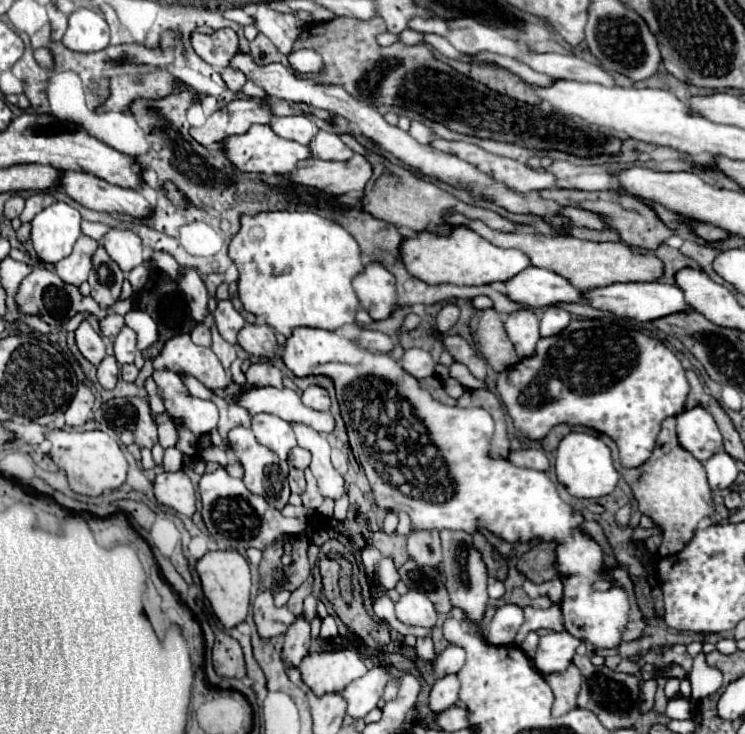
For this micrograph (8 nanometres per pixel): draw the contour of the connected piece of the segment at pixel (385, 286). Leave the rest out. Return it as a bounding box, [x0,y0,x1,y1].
[353,265,399,321]

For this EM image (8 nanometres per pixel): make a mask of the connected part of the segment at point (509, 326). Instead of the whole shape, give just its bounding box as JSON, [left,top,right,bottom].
[505,309,541,359]

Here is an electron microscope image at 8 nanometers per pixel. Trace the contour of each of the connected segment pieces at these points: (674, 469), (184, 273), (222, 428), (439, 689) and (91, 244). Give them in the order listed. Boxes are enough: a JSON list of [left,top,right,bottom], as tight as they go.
[[607,417,715,557],[179,269,209,323],[211,393,251,451],[429,675,459,713],[55,235,99,285]]

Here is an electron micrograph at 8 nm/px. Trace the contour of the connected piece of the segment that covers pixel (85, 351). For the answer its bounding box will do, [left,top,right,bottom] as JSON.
[75,321,105,367]

